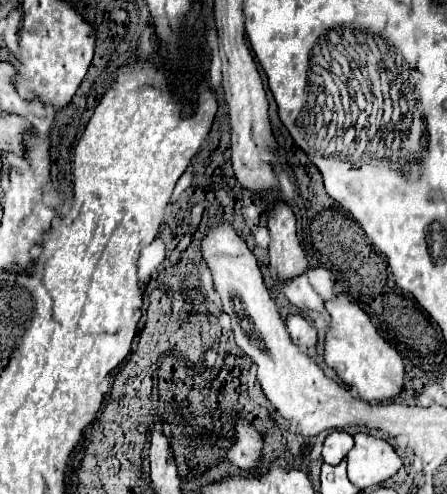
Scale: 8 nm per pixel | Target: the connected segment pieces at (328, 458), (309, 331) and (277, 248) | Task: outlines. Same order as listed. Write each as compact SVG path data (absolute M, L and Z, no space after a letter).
M333 431L327 435L323 445L323 461L329 465L337 465L345 459L345 455L353 447L353 437L345 431Z
M287 315L285 323L295 345L299 345L301 349L309 349L317 345L317 329L309 325L303 315Z
M277 203L273 213L269 215L269 269L275 273L277 281L295 279L295 275L303 275L309 269L309 261L299 245L295 233L295 215L289 205Z

